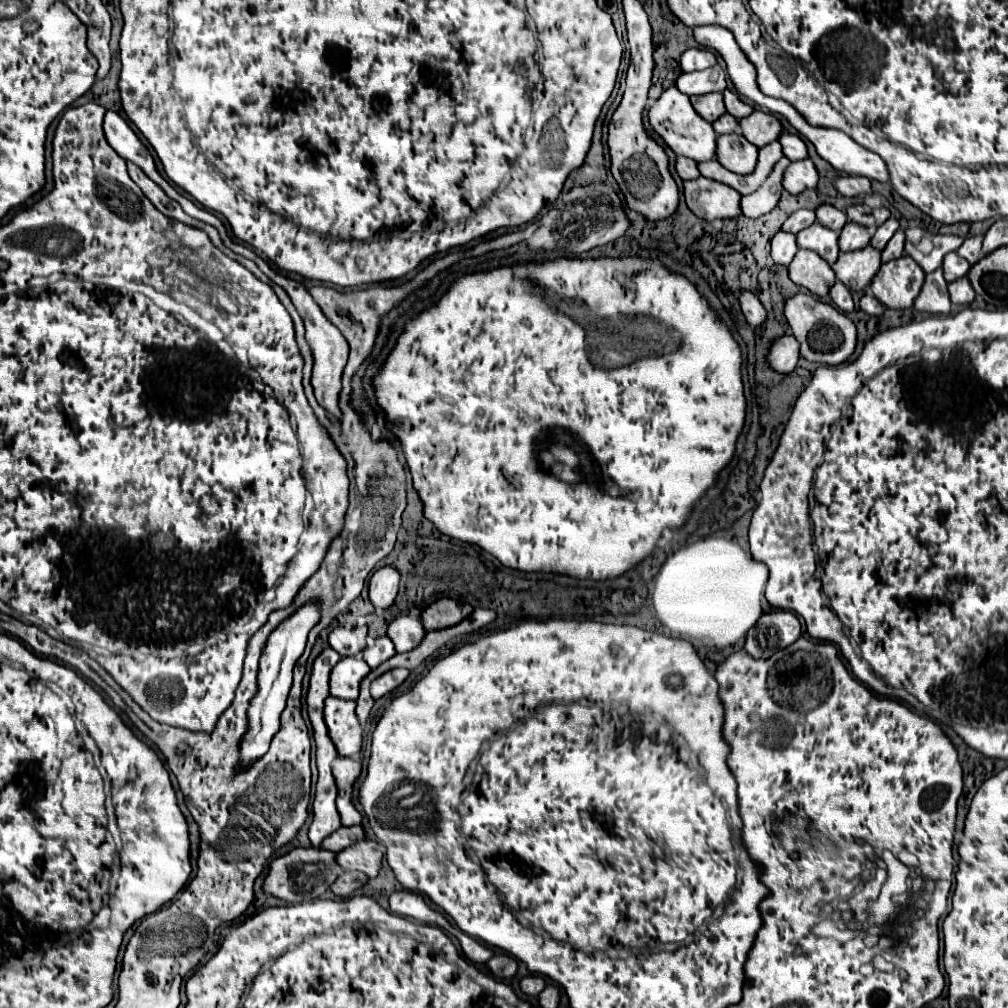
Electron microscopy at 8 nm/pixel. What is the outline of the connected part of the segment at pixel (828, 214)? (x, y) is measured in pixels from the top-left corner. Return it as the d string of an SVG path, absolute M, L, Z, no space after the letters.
M822 204L822 206L816 208L816 220L818 220L822 226L826 226L826 228L830 228L830 230L834 230L834 232L840 232L848 218L846 218L846 214L844 214L842 210L834 208L832 204Z

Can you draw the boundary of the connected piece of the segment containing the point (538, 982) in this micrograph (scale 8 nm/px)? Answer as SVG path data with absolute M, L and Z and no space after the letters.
M538 974L524 976L522 982L520 982L522 992L528 994L528 996L538 996L538 994L544 990L544 986L546 986L546 980L544 980L542 976L538 976Z

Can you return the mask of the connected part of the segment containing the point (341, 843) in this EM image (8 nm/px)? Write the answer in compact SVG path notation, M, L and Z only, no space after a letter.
M356 824L356 826L342 826L342 828L338 828L330 838L326 838L320 848L332 850L332 852L340 852L340 850L348 848L348 846L354 844L354 842L362 842L364 838L366 838L366 836L364 836L362 824Z

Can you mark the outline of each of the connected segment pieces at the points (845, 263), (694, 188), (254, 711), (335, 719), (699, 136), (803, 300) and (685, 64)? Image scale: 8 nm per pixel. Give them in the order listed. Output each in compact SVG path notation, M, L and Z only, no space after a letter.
M866 246L854 252L840 252L838 260L832 264L832 270L844 286L848 286L852 292L860 292L872 282L880 266L880 252L872 246Z
M696 178L684 182L684 196L688 208L698 218L710 222L716 218L736 218L742 214L740 208L742 194L710 178Z
M308 604L304 608L298 610L298 614L294 614L292 618L284 620L268 638L264 654L260 658L260 672L258 672L258 696L254 698L254 704L250 704L248 710L248 720L250 720L250 732L246 732L246 740L242 740L240 744L240 754L242 754L242 762L250 764L250 760L264 756L272 736L278 732L280 728L280 712L286 706L286 696L290 692L292 686L292 668L296 664L296 660L300 658L300 654L304 652L306 646L306 638L308 632L312 630L312 626L318 620L318 606Z
M326 698L324 720L340 756L358 754L362 748L362 726L356 716L356 702Z
M676 86L668 88L650 108L650 126L678 156L686 156L696 162L712 160L716 156L716 132L712 124L694 110L690 98L682 94Z
M796 294L786 300L784 316L792 328L792 334L800 340L802 358L824 364L824 366L838 366L846 362L856 350L856 326L850 318L846 318L838 308L818 300L812 294Z
M690 48L682 54L680 66L684 72L694 72L694 70L706 70L716 64L716 56L706 50L706 48Z

